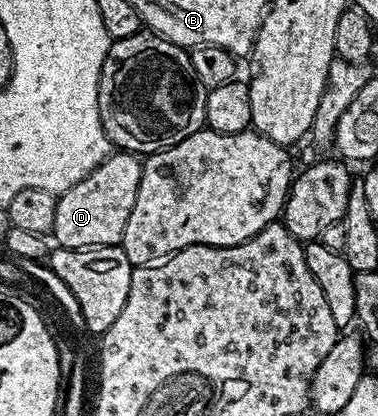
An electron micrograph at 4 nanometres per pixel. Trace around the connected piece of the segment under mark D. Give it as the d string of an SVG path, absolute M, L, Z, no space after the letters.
M111 152L104 161L80 184L72 184L63 194L58 195L56 204L56 224L52 231L59 247L63 250L87 250L93 246L121 246L124 236L124 224L128 224L128 216L132 216L132 204L136 204L136 192L140 188L142 162L134 152Z

